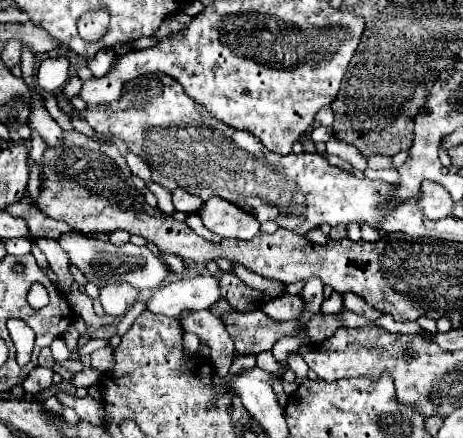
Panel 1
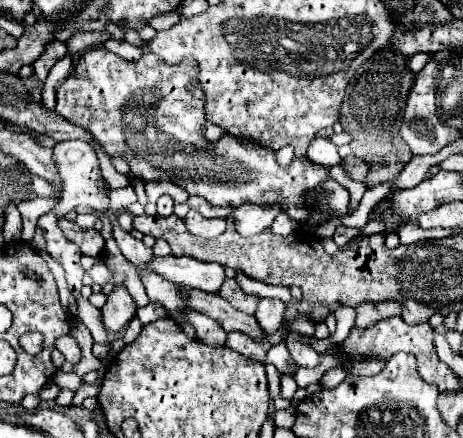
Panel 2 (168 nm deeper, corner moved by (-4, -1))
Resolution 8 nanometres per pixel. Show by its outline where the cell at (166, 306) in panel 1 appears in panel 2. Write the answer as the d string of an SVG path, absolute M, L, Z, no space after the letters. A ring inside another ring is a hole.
M150 303L150 305L146 305L146 307L138 307L138 309L136 309L136 317L140 319L142 325L148 325L148 323L152 323L152 321L158 321L158 319L162 319L164 315L166 315L166 313L164 313L162 305L158 305L158 303Z

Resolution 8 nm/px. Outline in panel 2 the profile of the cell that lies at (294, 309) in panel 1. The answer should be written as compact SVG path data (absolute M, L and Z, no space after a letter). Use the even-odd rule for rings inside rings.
M260 299L258 309L254 313L260 329L266 335L272 335L280 323L284 321L284 313L286 313L286 303L280 299Z

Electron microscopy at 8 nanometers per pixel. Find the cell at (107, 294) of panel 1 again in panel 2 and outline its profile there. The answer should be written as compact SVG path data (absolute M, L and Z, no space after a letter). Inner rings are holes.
M116 287L108 295L108 301L102 307L104 325L108 331L114 331L114 333L124 329L134 319L134 313L136 313L136 303L130 297L126 287Z

